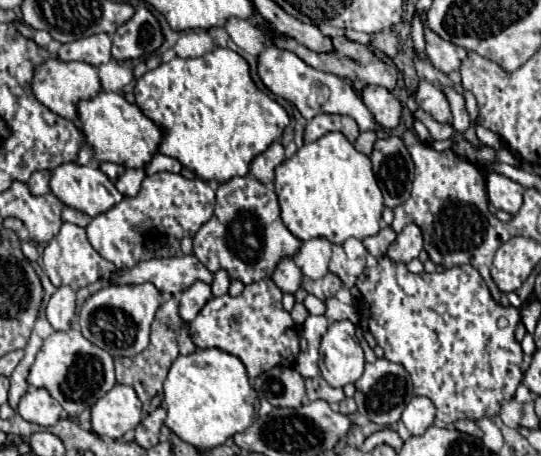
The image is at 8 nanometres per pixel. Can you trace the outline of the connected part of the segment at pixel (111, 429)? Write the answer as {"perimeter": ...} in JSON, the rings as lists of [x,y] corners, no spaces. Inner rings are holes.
{"perimeter":[[[115,384],[101,400],[91,406],[91,426],[97,436],[121,440],[125,432],[141,422],[143,404],[131,386]]]}

